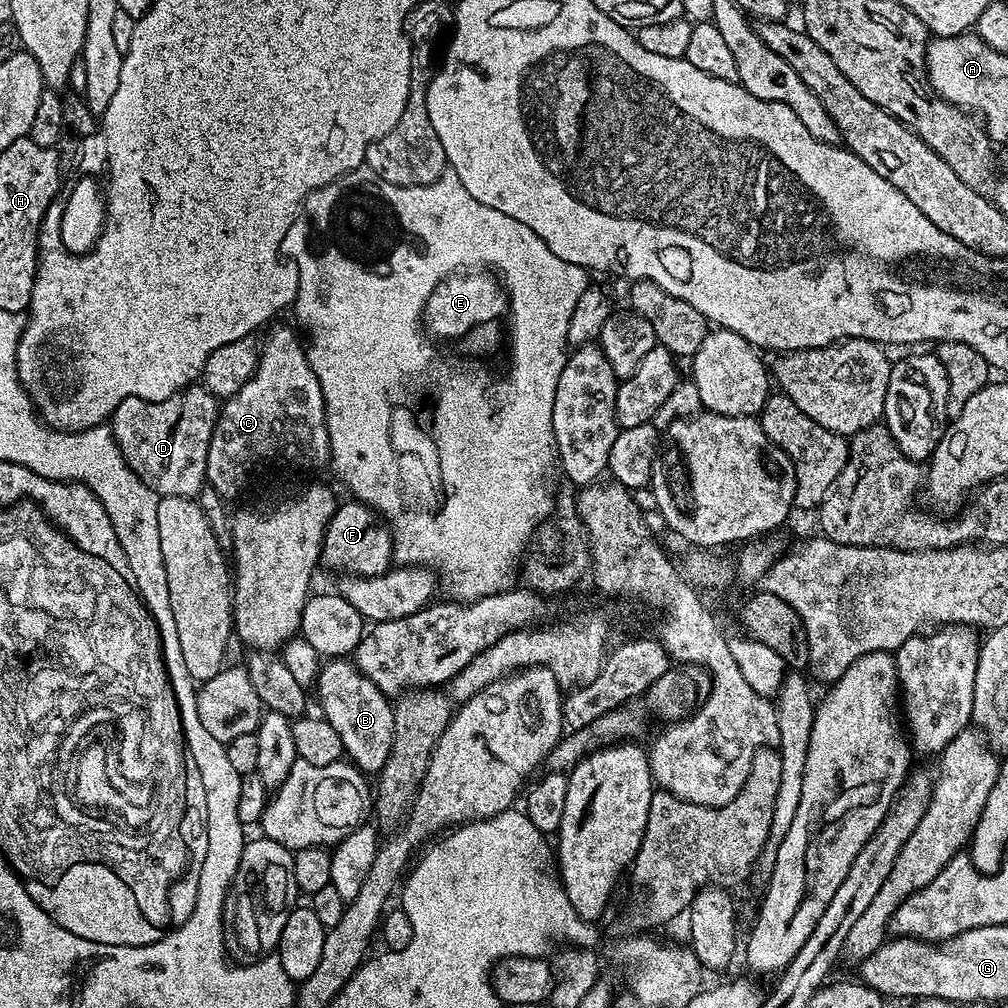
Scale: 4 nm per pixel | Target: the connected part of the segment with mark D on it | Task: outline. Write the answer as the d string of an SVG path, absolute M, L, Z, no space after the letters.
M189 386L175 392L165 400L143 400L142 398L126 398L112 413L110 427L112 437L118 442L130 470L138 474L146 486L156 491L157 496L191 496L199 497L201 488L206 484L208 471L208 451L210 438L216 425L218 415L218 397L203 386Z

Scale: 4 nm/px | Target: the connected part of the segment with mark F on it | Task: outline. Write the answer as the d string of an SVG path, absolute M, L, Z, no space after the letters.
M349 499L347 503L341 503L337 507L324 532L323 548L320 554L323 567L337 568L340 574L350 576L381 576L394 564L392 533L376 509L369 508L367 504L362 504L359 500Z

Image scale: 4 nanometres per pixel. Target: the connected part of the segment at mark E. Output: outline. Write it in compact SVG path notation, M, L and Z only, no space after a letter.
M468 270L463 274L450 275L441 284L434 286L430 298L426 298L422 324L429 337L445 336L448 340L455 336L456 339L463 338L472 328L499 321L499 316L503 312L505 315L509 308L510 297L491 271Z

